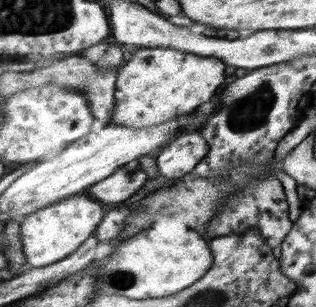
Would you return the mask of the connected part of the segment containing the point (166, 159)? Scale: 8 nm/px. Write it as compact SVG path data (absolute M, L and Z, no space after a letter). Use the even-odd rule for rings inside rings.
M197 131L180 133L155 153L162 178L180 178L188 174L208 154L209 146Z

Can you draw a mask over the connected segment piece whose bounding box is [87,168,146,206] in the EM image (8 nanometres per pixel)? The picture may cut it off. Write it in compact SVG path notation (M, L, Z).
M121 168L114 171L108 179L89 187L87 194L104 204L114 206L114 202L123 202L126 198L130 198L144 182L146 174L142 170L128 171Z

